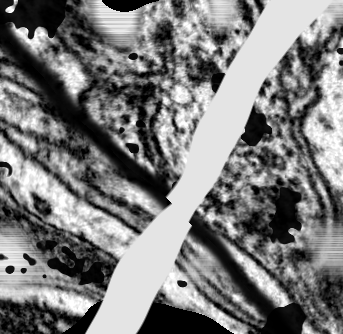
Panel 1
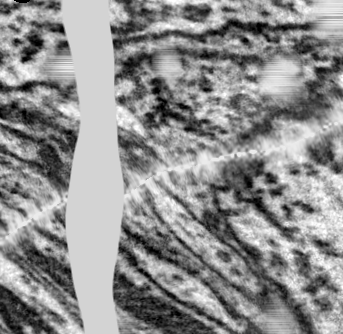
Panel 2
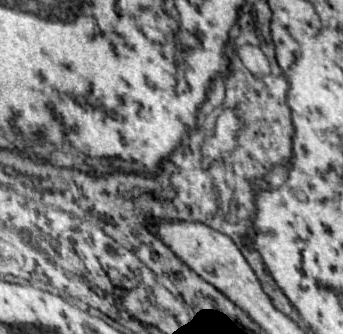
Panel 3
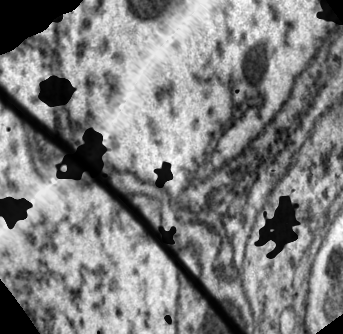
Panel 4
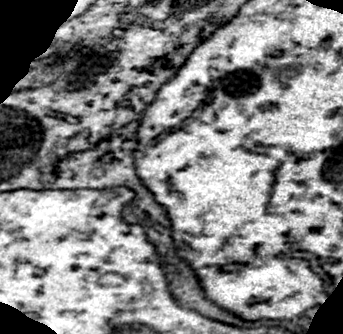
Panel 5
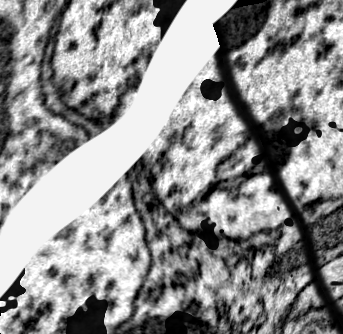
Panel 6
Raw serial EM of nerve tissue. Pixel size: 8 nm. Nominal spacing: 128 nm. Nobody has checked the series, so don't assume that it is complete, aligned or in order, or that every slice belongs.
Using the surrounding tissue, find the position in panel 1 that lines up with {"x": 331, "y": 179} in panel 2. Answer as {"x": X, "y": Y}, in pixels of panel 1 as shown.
{"x": 81, "y": 52}

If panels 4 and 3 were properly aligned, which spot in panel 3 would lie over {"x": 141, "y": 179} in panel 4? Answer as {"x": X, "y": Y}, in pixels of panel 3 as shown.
{"x": 195, "y": 158}

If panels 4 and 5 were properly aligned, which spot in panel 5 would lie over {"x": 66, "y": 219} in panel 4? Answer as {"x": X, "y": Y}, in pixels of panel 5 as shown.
{"x": 119, "y": 294}

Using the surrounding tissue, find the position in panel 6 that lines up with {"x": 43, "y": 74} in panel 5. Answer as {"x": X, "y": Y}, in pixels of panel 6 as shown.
{"x": 251, "y": 332}

